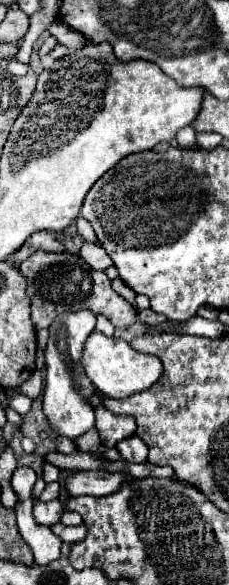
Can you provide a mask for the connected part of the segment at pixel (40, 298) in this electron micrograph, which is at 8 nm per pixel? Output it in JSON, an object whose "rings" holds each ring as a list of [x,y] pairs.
{"rings":[[[36,252],[28,260],[24,260],[18,270],[26,278],[26,294],[32,306],[32,324],[36,330],[48,328],[54,318],[62,312],[74,312],[88,308],[94,314],[104,314],[114,326],[128,326],[136,320],[136,310],[112,290],[110,280],[104,272],[92,270],[80,256],[72,256],[66,252]]]}

